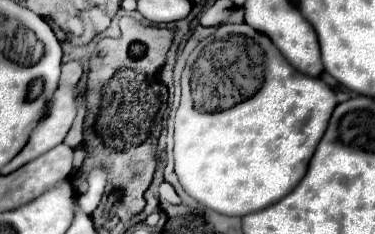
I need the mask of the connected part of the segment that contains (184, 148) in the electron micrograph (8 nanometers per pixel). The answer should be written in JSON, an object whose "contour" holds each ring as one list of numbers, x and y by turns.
{"contour":[[269,45,269,59,265,59,265,87,253,95,253,99,245,99,231,107,229,111,219,113,201,113,193,107,179,107,175,115,175,173,183,189,203,203,209,209,215,209,223,215,249,215,259,209,265,209,279,199,283,199,289,191,297,187,303,179,309,159,315,153,321,135,329,123,329,115,337,105,335,93,317,77,301,75,279,51]]}

